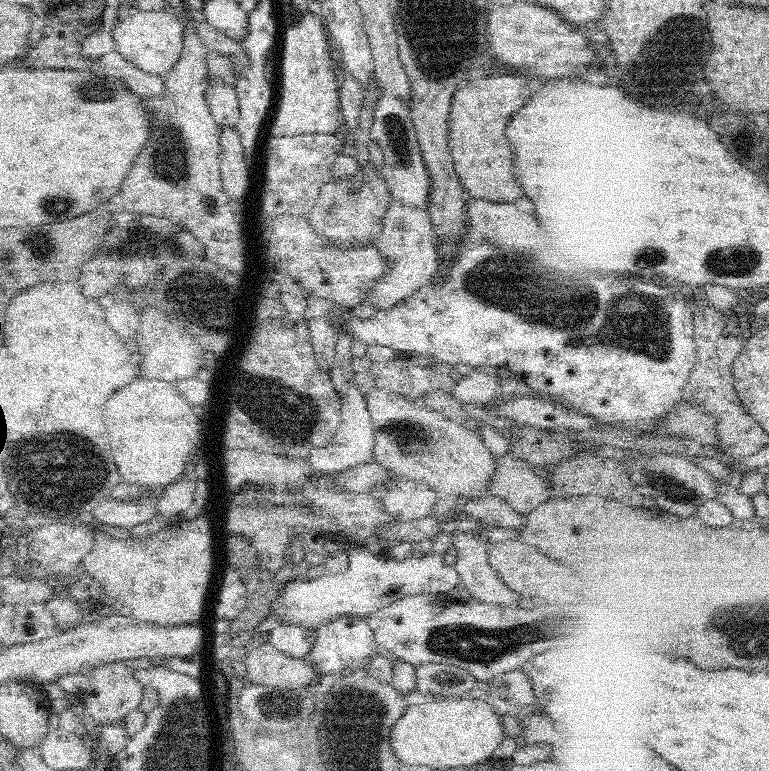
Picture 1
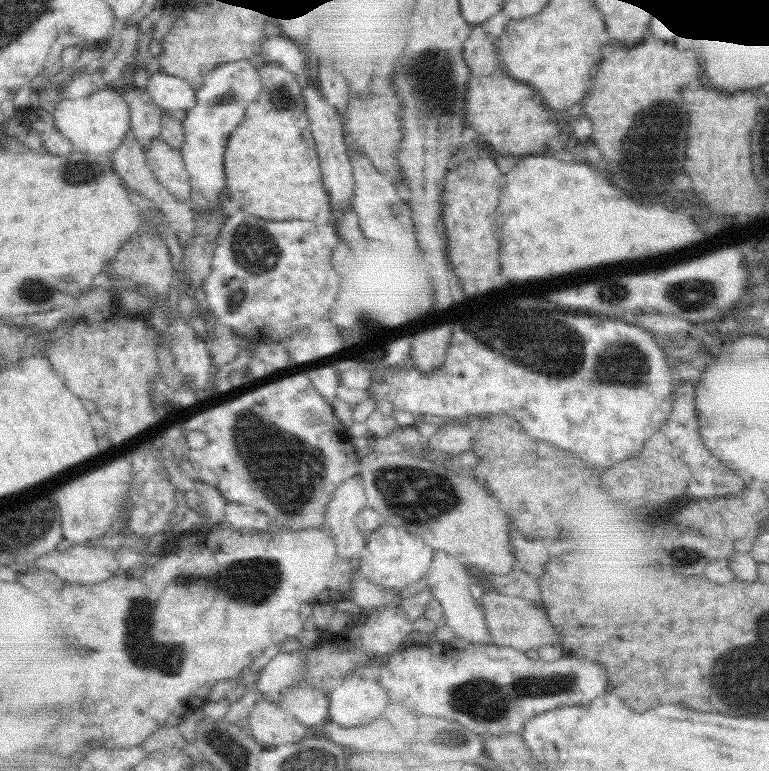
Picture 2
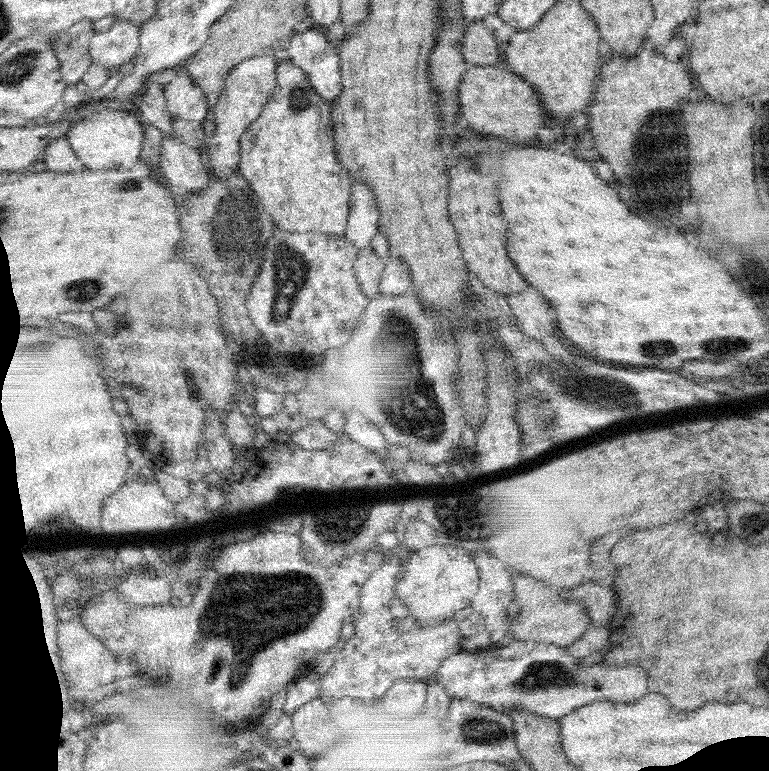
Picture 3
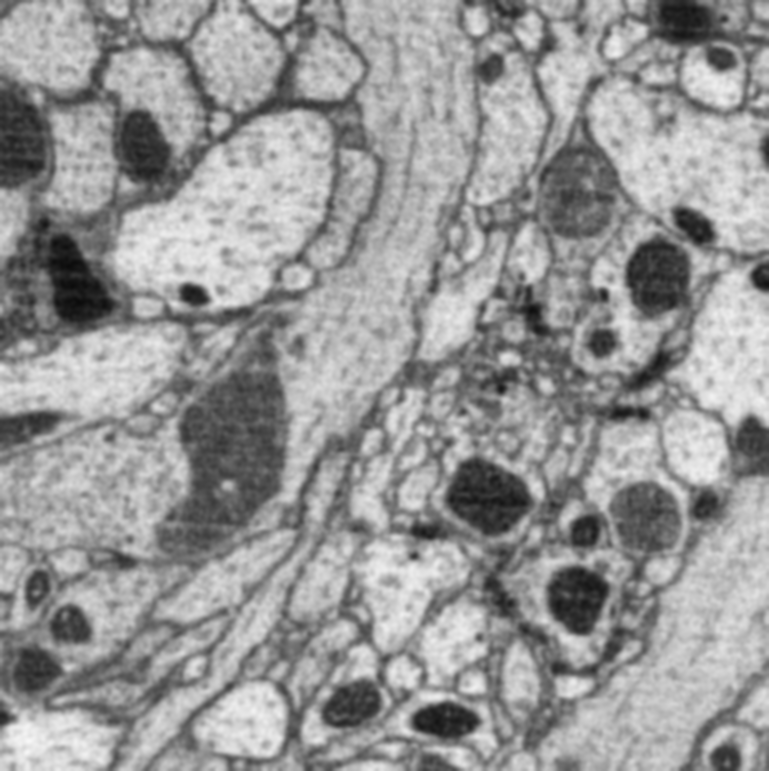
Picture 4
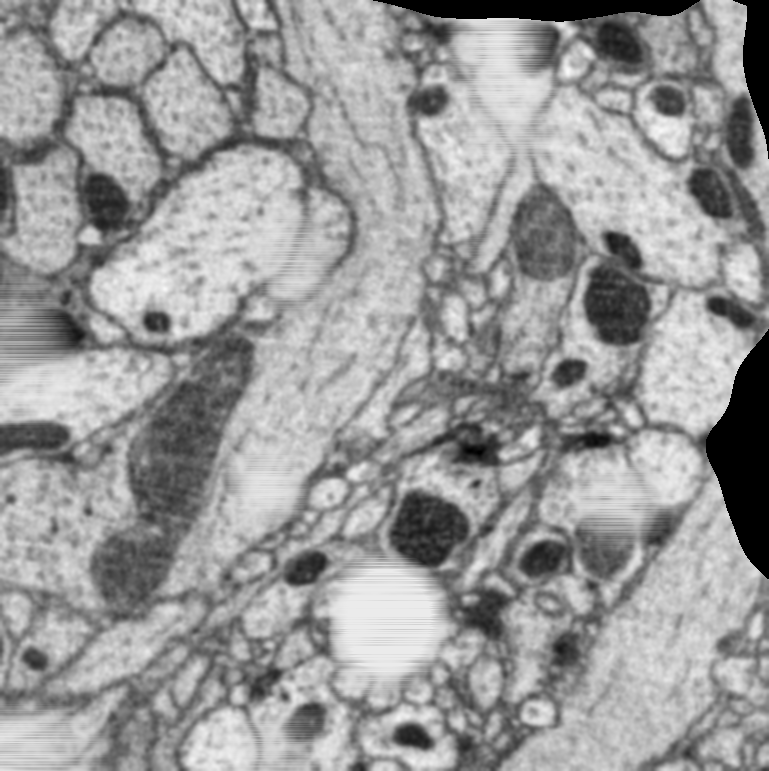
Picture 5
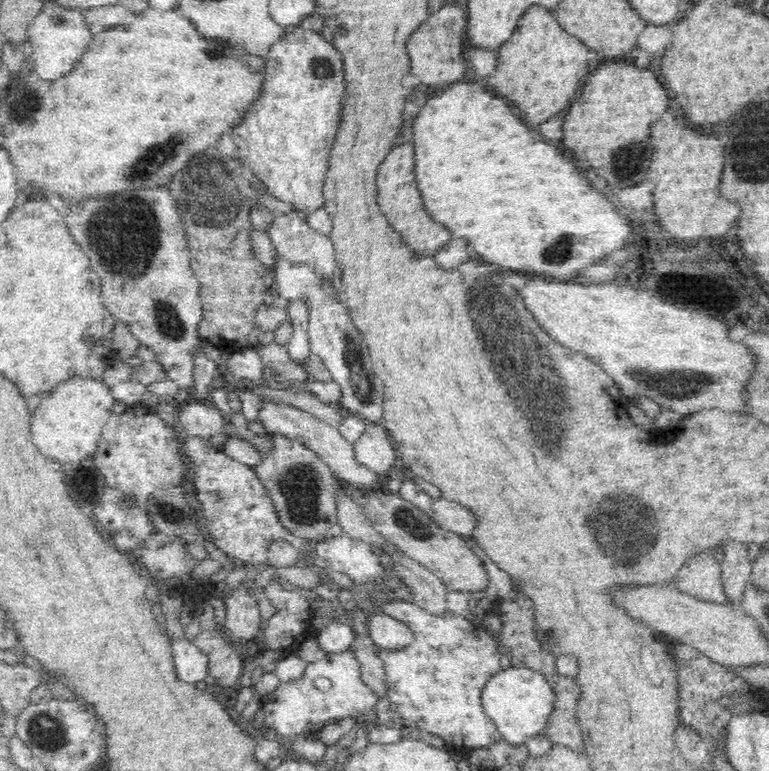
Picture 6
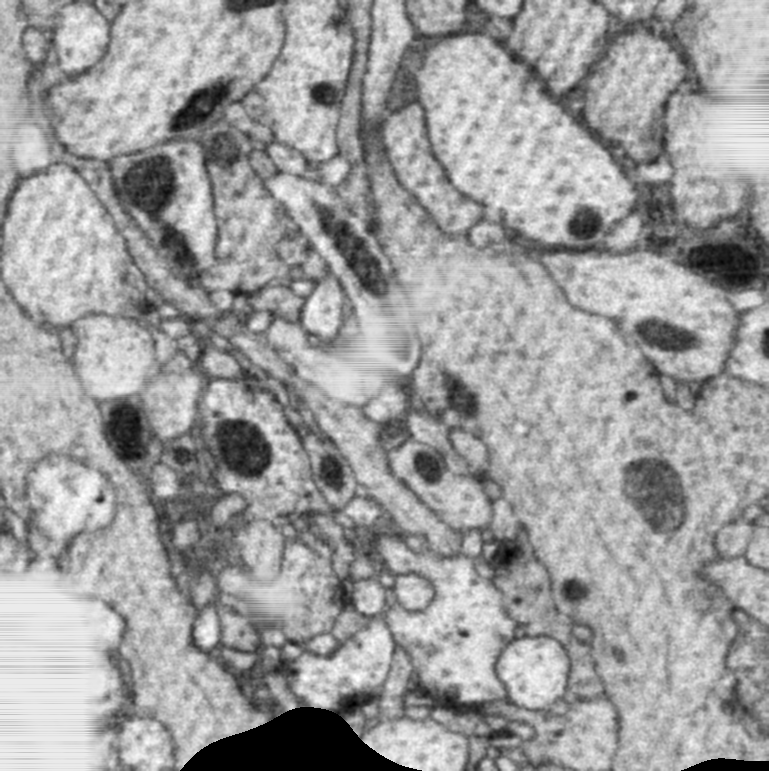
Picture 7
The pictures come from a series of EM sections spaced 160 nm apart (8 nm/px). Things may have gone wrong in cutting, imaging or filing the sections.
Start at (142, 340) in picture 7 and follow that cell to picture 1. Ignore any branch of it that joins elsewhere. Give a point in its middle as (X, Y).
(154, 432)

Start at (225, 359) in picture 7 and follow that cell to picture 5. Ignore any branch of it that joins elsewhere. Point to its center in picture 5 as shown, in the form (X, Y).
(511, 476)

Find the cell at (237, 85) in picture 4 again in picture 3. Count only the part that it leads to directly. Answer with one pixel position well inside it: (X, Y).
(560, 58)

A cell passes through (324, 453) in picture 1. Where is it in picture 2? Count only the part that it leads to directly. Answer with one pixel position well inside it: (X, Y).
(349, 499)

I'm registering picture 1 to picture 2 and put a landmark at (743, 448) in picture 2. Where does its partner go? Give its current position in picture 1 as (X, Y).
(758, 399)

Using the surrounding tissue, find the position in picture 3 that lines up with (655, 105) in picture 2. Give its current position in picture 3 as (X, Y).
(656, 103)

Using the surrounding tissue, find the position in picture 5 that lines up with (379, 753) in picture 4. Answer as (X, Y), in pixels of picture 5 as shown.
(331, 768)

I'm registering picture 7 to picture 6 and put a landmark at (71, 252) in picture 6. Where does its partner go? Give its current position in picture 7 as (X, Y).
(95, 216)

